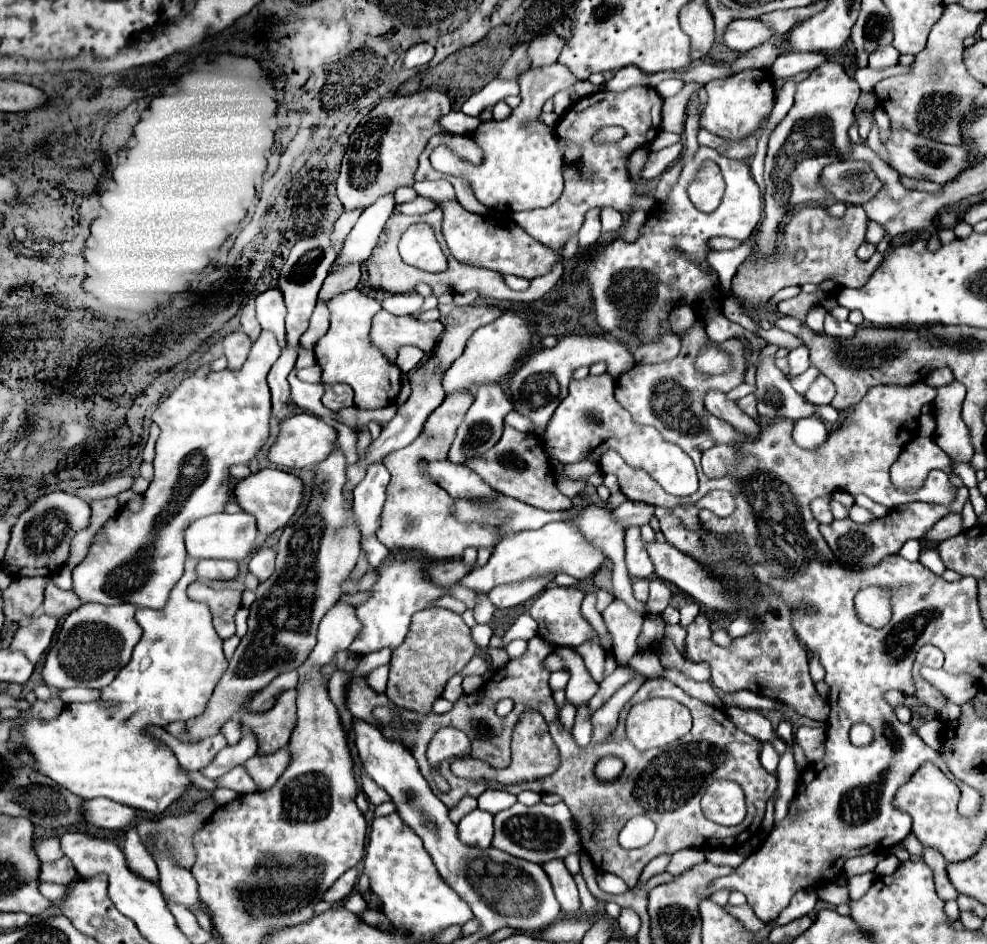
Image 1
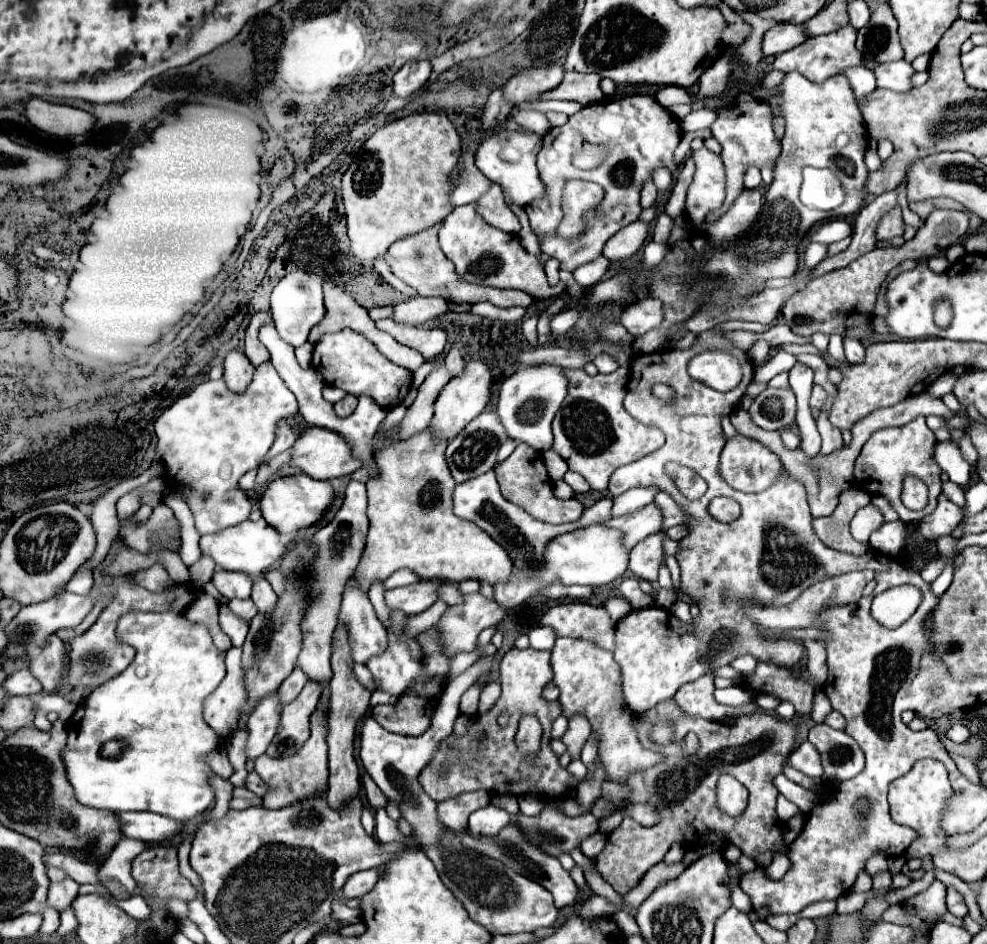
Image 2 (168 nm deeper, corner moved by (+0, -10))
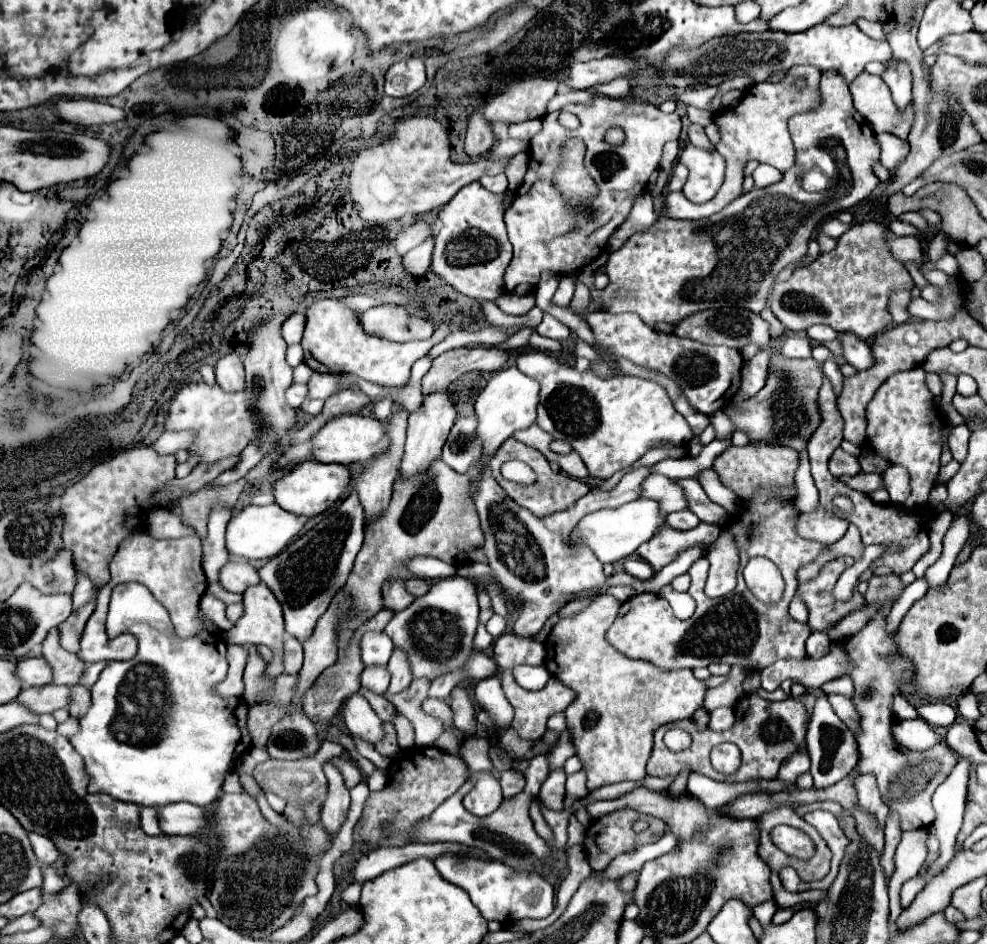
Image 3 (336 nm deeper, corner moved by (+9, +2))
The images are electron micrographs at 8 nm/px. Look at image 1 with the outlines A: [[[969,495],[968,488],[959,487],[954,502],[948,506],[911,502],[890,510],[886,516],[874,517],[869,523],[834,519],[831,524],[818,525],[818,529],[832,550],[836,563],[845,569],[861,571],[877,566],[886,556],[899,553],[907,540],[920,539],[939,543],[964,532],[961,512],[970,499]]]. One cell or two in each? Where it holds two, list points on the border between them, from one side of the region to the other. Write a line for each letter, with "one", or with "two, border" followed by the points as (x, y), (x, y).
A: two, border (960, 513), (949, 513), (941, 517), (923, 535), (923, 539)

